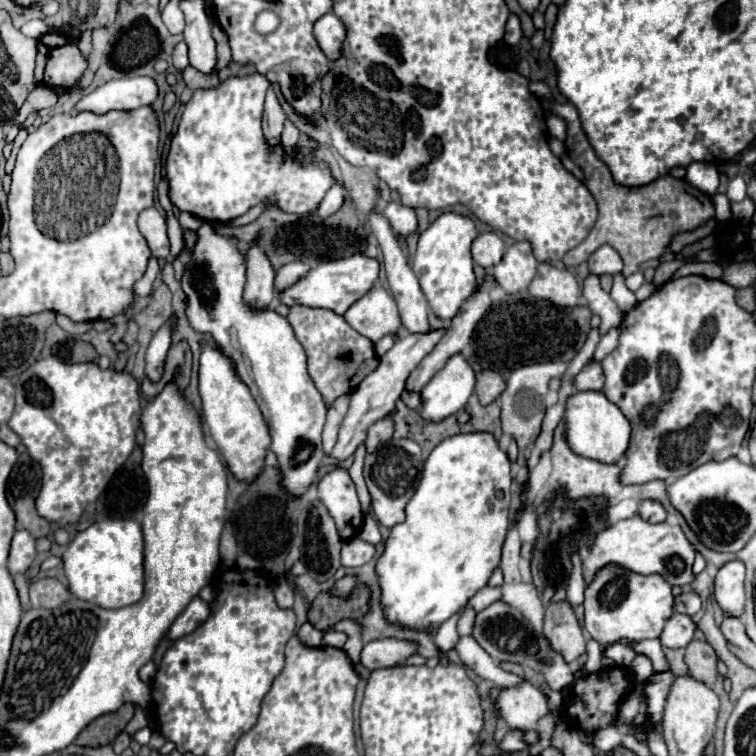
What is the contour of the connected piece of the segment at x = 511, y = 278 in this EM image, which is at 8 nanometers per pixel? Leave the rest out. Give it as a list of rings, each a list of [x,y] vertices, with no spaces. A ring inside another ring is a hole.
[[[514,242],[502,256],[500,264],[492,268],[492,274],[508,294],[516,294],[528,288],[536,276],[536,268],[538,260],[532,254],[530,242]]]

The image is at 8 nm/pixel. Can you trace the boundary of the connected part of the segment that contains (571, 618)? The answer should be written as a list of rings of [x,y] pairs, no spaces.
[[[568,600],[550,602],[544,614],[544,634],[550,640],[550,646],[560,652],[566,662],[576,662],[586,650],[582,626]]]

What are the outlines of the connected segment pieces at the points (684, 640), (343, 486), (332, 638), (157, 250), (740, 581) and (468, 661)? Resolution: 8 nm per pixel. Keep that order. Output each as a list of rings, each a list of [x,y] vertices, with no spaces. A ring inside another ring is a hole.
[[[674,614],[670,616],[670,620],[662,630],[660,644],[664,648],[686,648],[688,642],[694,638],[694,630],[696,630],[696,624],[692,622],[690,616]]]
[[[336,468],[328,472],[318,484],[318,498],[334,518],[338,534],[344,542],[362,530],[364,514],[348,470]]]
[[[326,630],[324,638],[322,638],[322,646],[334,646],[334,648],[342,648],[346,644],[348,636],[344,632],[336,632],[336,630]]]
[[[146,208],[140,212],[140,232],[146,238],[152,258],[170,260],[170,242],[166,234],[166,220],[156,208]]]
[[[738,560],[728,562],[718,570],[718,576],[714,582],[714,598],[722,608],[724,616],[738,618],[744,612],[745,571],[744,564]]]
[[[462,636],[454,648],[456,648],[462,664],[472,668],[480,678],[492,680],[500,688],[510,688],[510,686],[516,686],[522,682],[520,676],[502,670],[498,666],[498,662],[492,660],[490,654],[472,636]]]

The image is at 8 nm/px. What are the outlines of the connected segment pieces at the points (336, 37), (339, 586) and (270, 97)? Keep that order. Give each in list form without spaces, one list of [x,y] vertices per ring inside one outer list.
[[[328,12],[316,20],[314,36],[316,36],[322,52],[326,54],[326,58],[336,60],[340,56],[340,48],[346,38],[346,28],[344,28],[342,20],[338,20],[338,16]]]
[[[346,576],[346,578],[338,580],[330,592],[336,594],[336,596],[346,596],[354,586],[356,586],[356,578],[354,576]]]
[[[272,84],[266,94],[266,106],[264,106],[264,118],[262,118],[262,128],[264,128],[264,134],[270,144],[278,144],[284,120],[286,120],[286,114],[278,102],[278,96],[276,96],[274,84]]]

